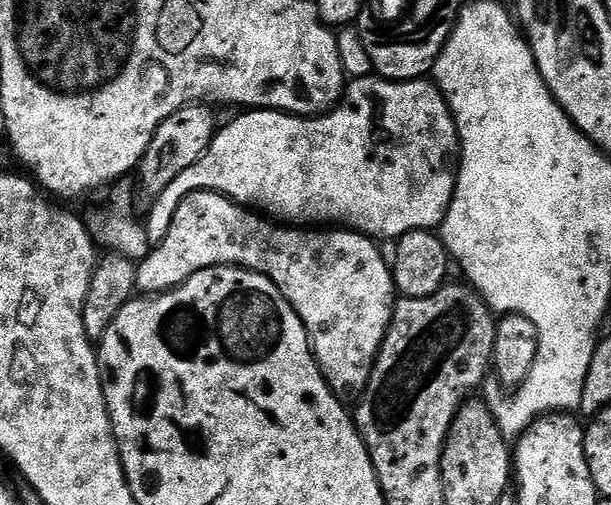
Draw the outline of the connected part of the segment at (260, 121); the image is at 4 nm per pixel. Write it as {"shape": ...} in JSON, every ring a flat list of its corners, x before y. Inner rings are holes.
{"shape":[[363,76,361,80,352,80,345,87,344,95,335,108,323,113,311,116,297,116,286,112,275,110,248,110,240,114,236,121,230,126,219,129,212,138,212,144,178,178,172,181,160,191,159,196,151,201,148,212,148,220,143,221,144,229,148,235,149,245,155,246,162,242,164,232,170,230,170,222,174,216,174,210,180,203,190,195,191,192,218,192,222,196,242,204,249,210,255,210,265,217,276,222,295,222,300,226,347,226,349,229,363,232,364,235,373,238,399,238,408,232,422,232,425,230,436,230,445,223,448,215,448,207,452,201,452,195,456,189,456,174,458,171,458,153,460,151,460,136,456,132,456,123,452,117,452,111,444,101,444,96,435,83,427,79,405,80,403,82,392,82,383,78]]}

